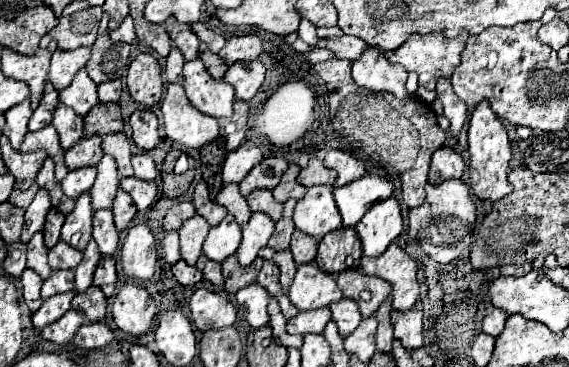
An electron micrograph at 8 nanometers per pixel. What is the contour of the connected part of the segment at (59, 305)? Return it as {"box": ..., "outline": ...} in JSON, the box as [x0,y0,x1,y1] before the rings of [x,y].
{"box":[32,293,76,329],"outline":[[[60,293],[58,297],[48,297],[42,307],[38,309],[38,313],[32,315],[32,323],[36,329],[42,329],[44,325],[56,321],[58,317],[62,317],[68,309],[70,309],[70,301],[76,293]]]}

